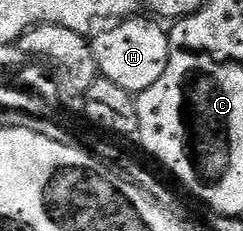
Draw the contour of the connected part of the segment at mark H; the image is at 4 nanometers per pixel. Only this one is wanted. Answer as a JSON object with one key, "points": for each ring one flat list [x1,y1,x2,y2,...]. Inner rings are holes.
{"points":[[133,17,117,22,109,31,101,33,97,39,91,40,94,61,96,62,97,72,104,75,116,87,121,87,124,91,139,93,150,89,168,64,168,31,160,28,159,22,151,18,140,19]]}

